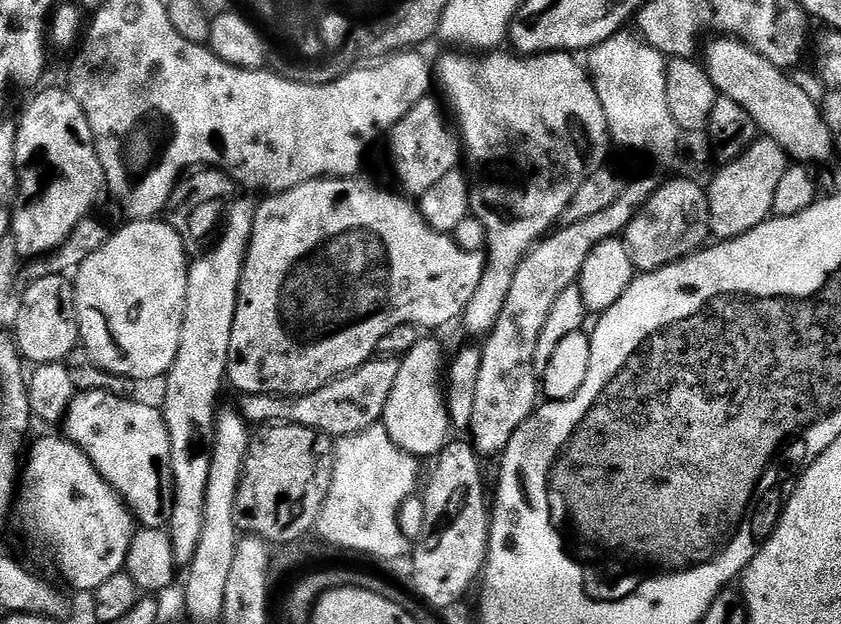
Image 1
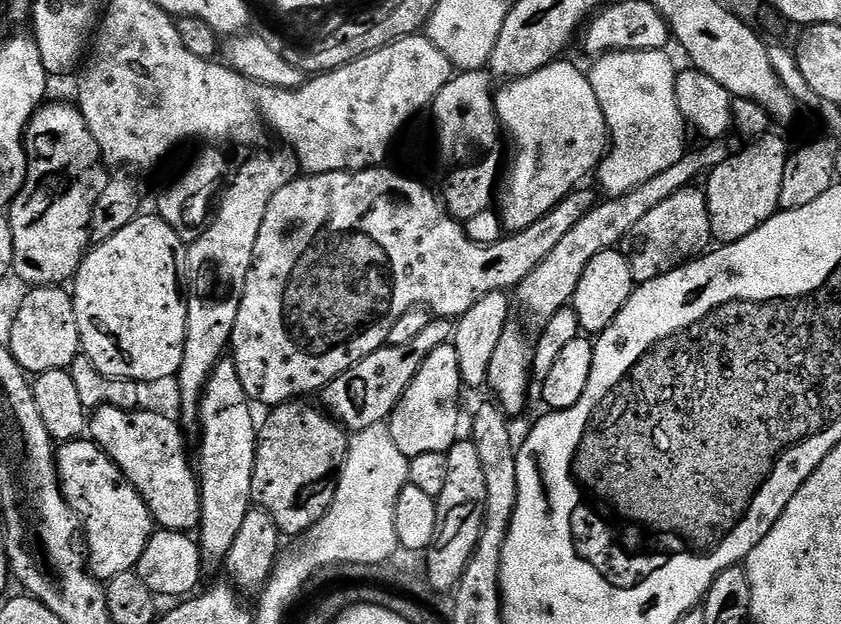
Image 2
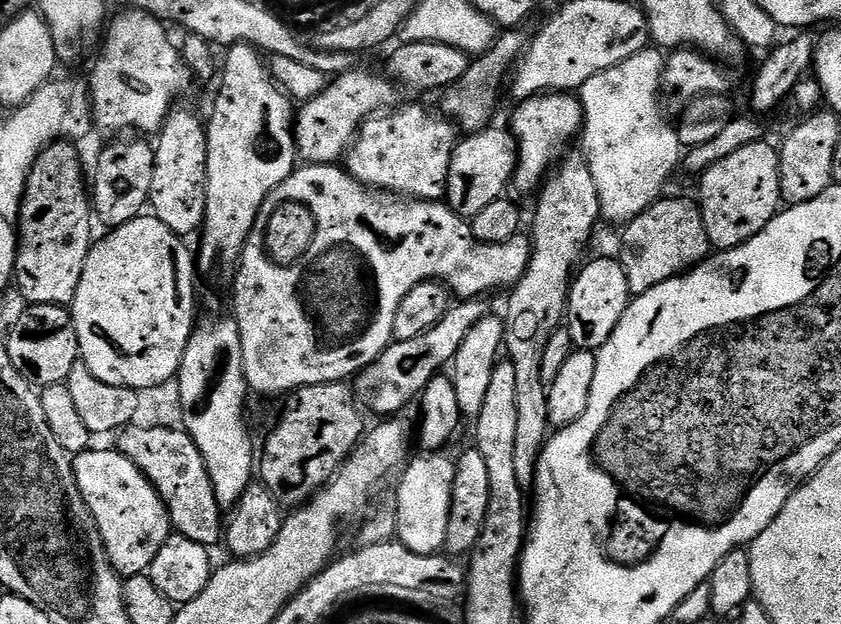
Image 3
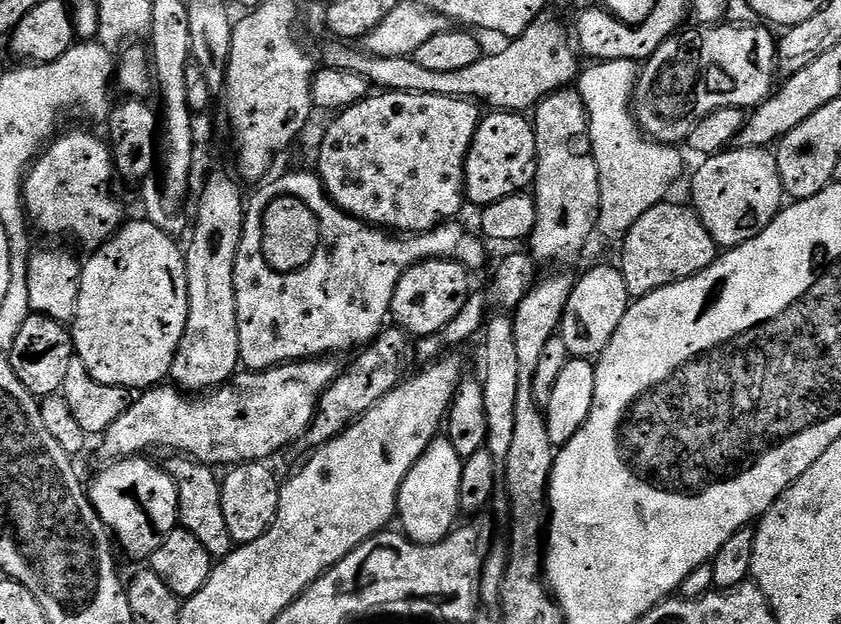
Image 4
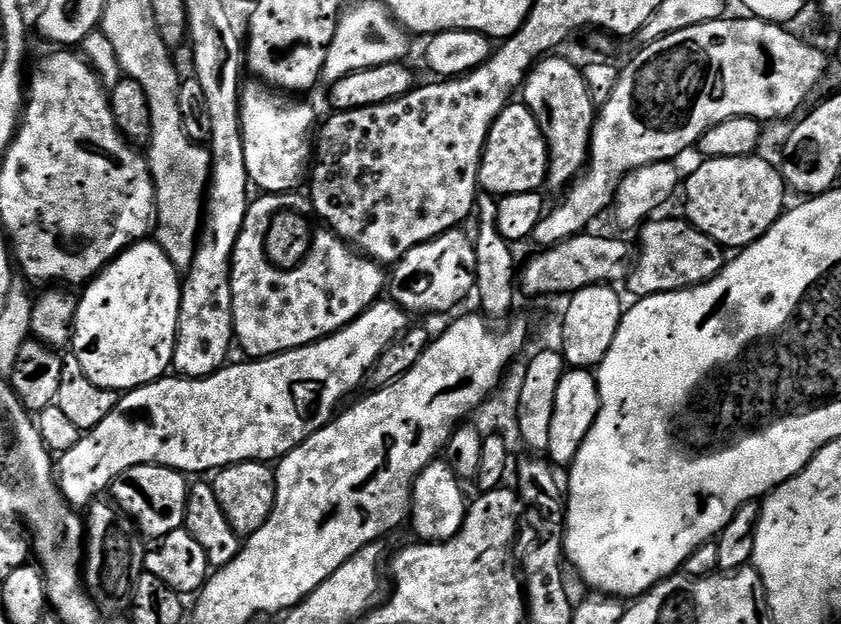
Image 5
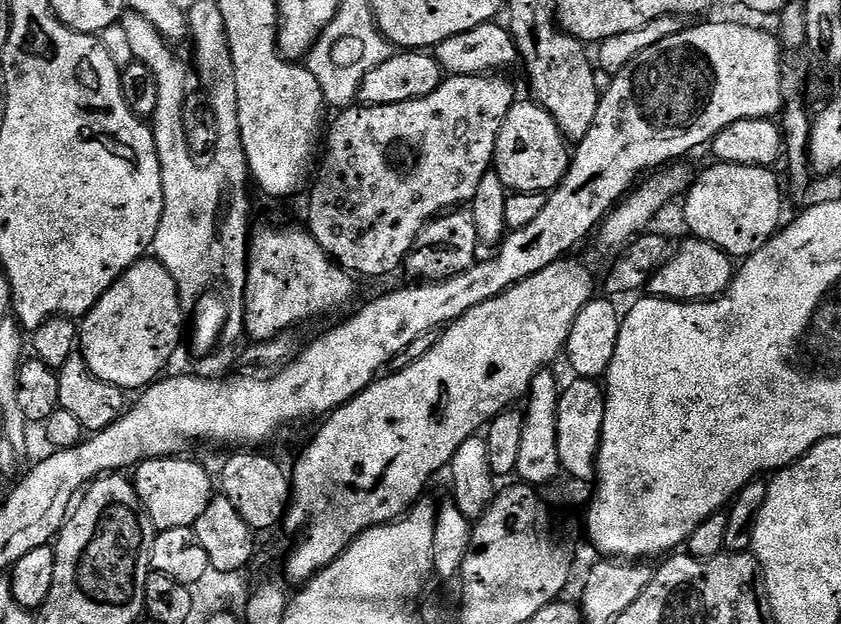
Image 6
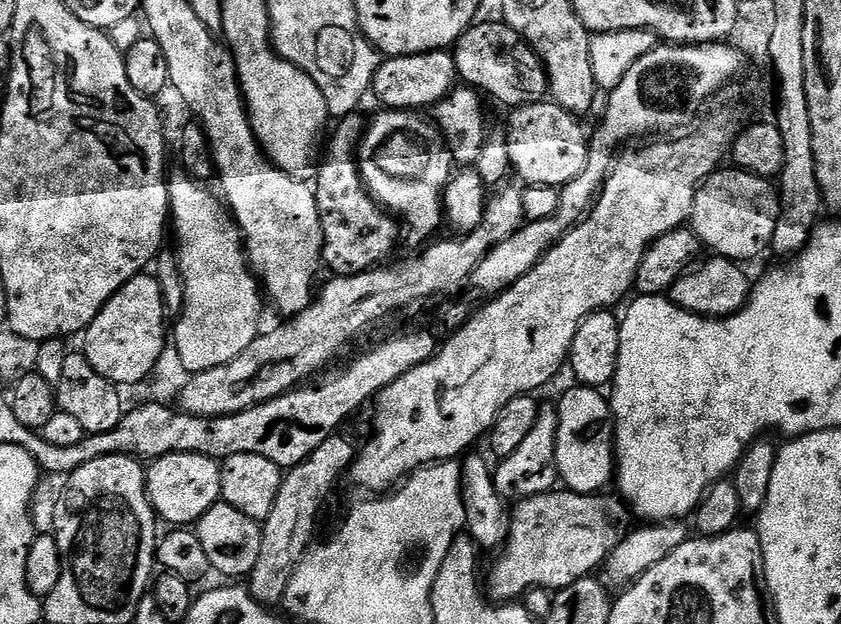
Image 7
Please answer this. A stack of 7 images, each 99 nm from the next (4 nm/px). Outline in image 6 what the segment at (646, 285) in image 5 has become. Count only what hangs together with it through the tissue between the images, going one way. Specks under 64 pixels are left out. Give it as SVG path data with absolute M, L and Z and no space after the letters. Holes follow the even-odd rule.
M687 239L682 241L677 248L675 245L674 251L665 260L663 266L648 279L646 292L649 297L657 300L683 300L685 302L715 300L732 285L733 257L705 240Z

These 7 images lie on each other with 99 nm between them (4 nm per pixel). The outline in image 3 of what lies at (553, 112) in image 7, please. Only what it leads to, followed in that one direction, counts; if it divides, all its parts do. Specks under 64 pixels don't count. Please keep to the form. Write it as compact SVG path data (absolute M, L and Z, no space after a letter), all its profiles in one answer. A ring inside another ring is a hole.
M489 126L480 132L467 133L457 143L450 158L450 174L446 203L462 217L470 218L490 206L490 202L501 199L513 183L516 173L516 138L507 127Z

